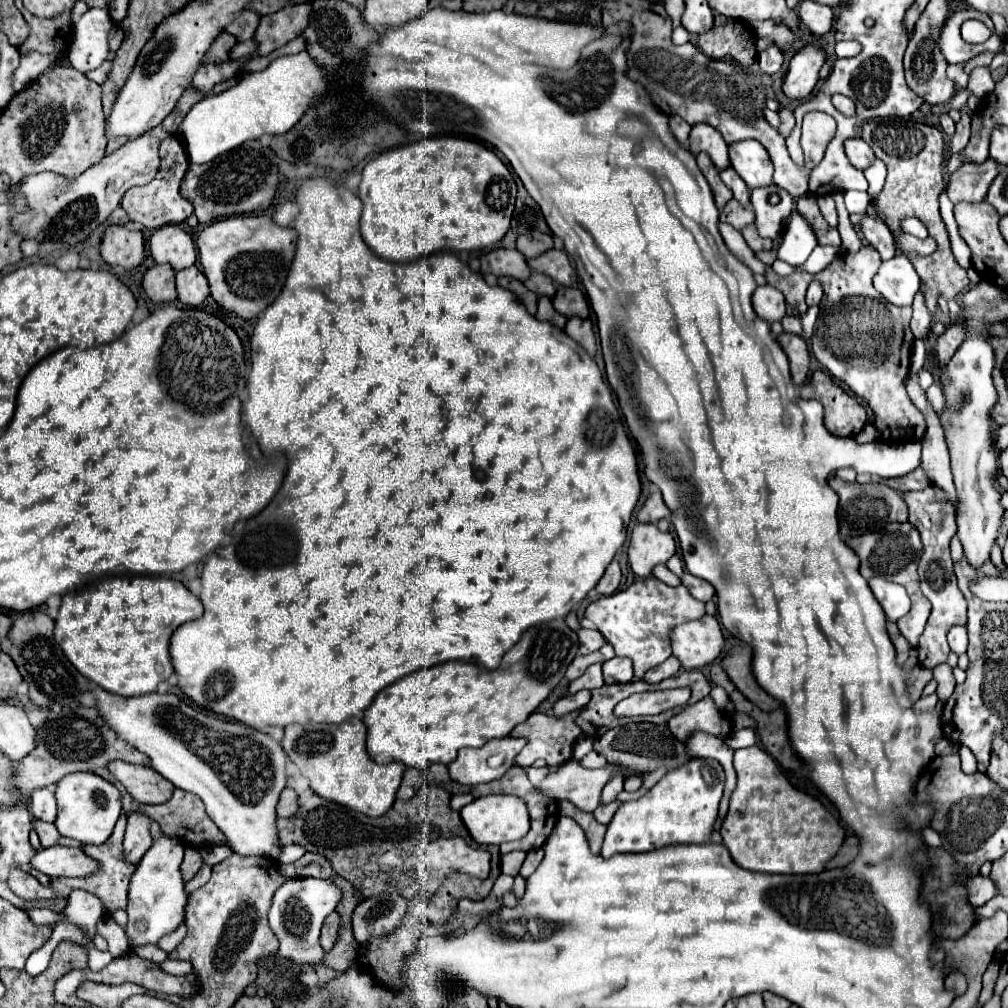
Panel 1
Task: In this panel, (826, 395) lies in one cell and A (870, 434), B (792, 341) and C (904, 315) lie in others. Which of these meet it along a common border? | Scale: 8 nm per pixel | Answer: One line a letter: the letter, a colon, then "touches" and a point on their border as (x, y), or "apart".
A: touches (861, 430)
B: touches (807, 378)
C: touches (826, 370)

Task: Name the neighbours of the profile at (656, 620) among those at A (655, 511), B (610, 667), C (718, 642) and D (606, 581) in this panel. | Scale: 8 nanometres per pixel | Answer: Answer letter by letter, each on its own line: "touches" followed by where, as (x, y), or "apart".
A: apart
B: touches (631, 661)
C: touches (677, 626)
D: touches (610, 594)

